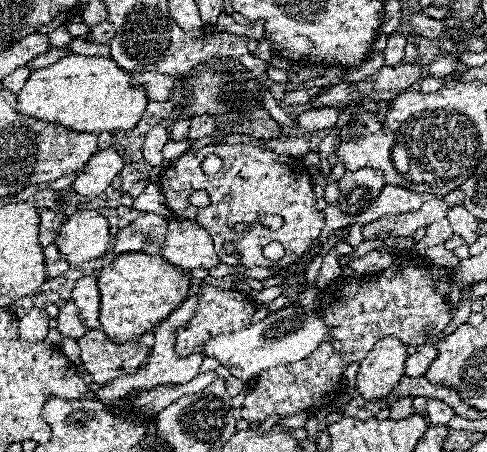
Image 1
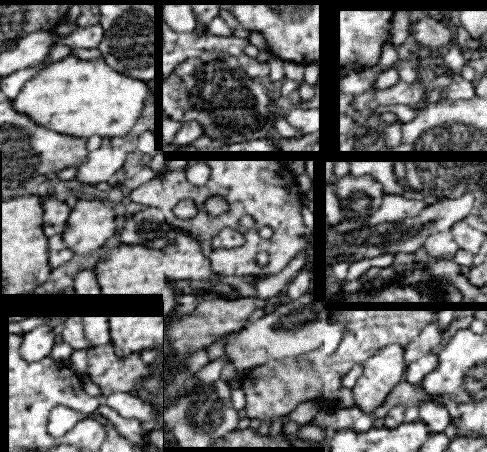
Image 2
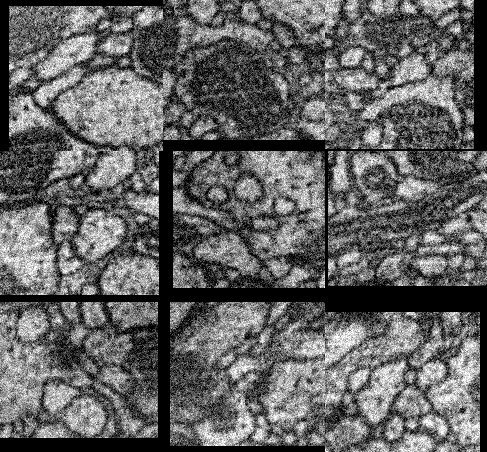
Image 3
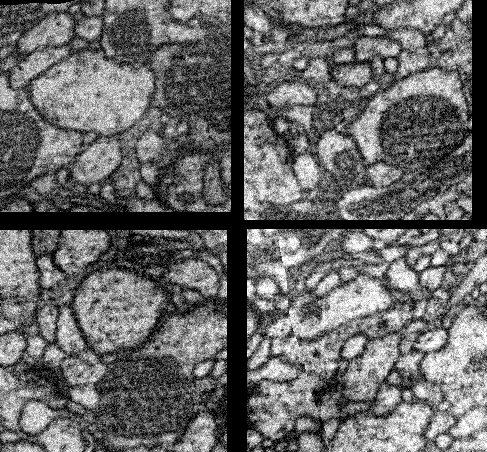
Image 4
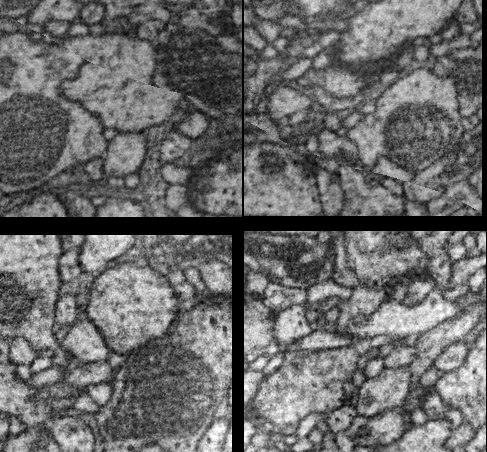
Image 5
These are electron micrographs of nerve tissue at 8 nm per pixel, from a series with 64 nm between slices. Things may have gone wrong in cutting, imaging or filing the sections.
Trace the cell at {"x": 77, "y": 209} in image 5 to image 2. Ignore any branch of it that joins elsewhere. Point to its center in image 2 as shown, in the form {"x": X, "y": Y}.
{"x": 56, "y": 213}

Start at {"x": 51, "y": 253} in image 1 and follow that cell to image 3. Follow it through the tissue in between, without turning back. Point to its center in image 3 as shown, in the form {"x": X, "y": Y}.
{"x": 68, "y": 262}

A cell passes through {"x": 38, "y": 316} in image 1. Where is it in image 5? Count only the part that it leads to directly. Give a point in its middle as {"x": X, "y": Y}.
{"x": 21, "y": 353}

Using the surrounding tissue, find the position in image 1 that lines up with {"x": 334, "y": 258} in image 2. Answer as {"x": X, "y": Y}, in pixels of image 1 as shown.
{"x": 334, "y": 247}

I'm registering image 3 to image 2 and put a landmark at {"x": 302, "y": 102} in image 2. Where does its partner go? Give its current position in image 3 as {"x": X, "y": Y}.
{"x": 321, "y": 95}

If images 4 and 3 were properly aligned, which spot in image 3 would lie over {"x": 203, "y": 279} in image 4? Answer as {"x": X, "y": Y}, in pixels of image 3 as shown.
{"x": 239, "y": 257}

